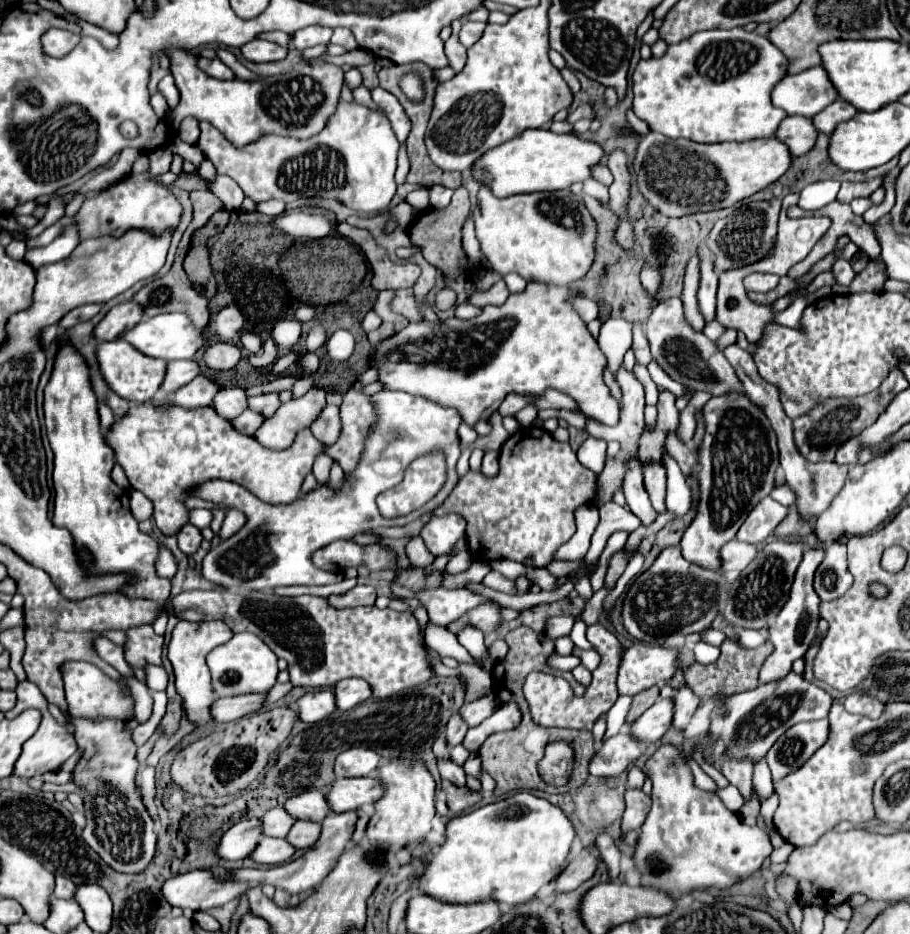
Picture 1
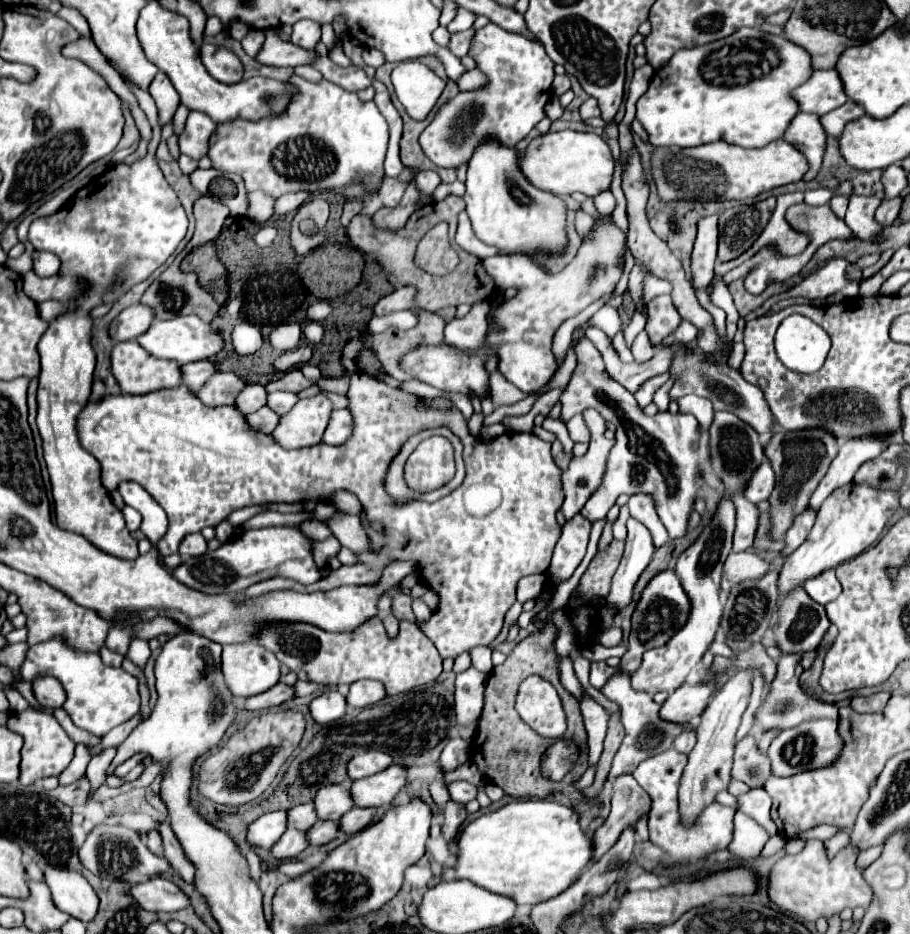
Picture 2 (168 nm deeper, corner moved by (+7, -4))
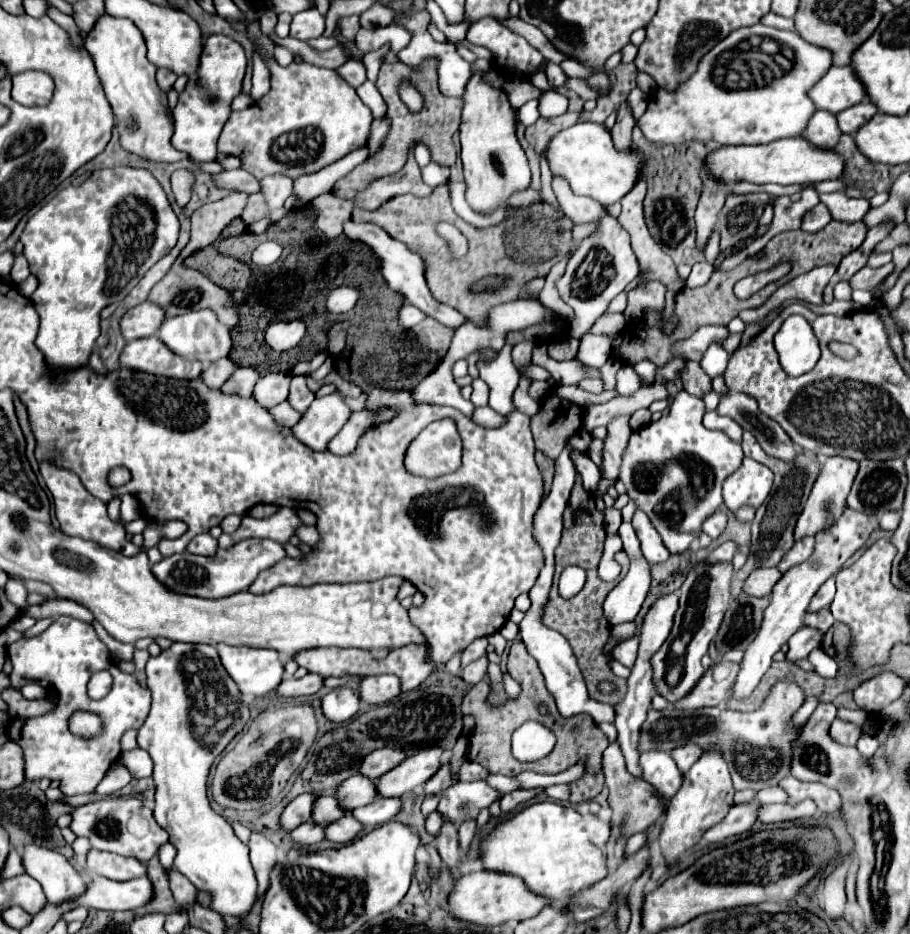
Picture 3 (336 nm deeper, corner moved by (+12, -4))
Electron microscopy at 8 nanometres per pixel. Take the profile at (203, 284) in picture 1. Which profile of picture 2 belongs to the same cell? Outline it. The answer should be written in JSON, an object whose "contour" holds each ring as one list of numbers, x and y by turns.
{"contour":[[214,242,196,246,184,260,182,260,184,272,194,272,198,276,198,284,214,296,218,304,222,304,228,298,226,288,226,272,222,264,216,258]]}

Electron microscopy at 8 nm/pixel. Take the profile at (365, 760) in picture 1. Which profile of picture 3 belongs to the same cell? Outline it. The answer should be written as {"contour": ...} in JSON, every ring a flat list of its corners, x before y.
{"contour":[[381,748,377,752,371,752,365,758,365,764,361,764,361,774,371,776,373,780,377,780,379,776,387,774,397,764,401,764,405,758,407,758,405,752,401,752,397,748]]}

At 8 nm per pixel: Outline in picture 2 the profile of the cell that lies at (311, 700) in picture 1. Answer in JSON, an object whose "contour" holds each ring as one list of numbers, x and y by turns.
{"contour":[[326,690,310,702,310,716,318,724,330,724,346,714,346,700,338,690]]}

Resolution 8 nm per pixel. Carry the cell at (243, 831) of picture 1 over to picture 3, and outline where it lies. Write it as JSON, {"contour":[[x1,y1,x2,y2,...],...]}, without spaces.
{"contour":[[299,794,295,800,291,800,281,814,281,826,285,830,293,830,299,824,307,822,311,818,315,800,317,800,317,794]]}

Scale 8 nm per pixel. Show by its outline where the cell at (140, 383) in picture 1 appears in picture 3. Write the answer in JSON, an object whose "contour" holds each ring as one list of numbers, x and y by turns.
{"contour":[[157,336,129,342,121,354,121,366,187,380,199,378,203,372,203,364,199,360,189,360,171,352]]}

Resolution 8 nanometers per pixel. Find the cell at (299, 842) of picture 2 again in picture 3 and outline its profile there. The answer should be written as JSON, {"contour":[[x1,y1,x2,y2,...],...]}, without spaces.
{"contour":[[305,822,299,828,295,828,291,832,293,840,301,846,309,846,309,844,317,844,325,840,325,826,319,826,315,822]]}

